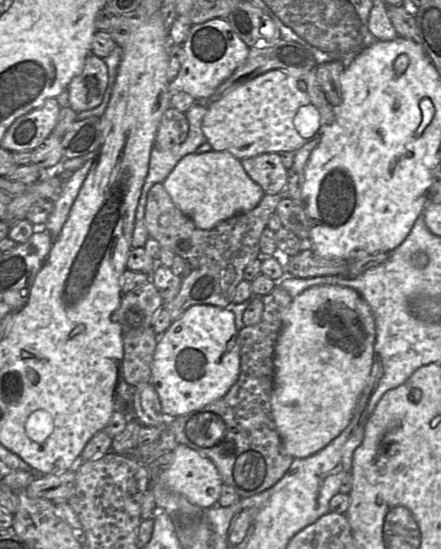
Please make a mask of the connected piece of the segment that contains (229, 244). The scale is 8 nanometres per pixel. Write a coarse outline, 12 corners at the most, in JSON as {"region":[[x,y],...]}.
{"region":[[162,183],[150,189],[149,237],[185,260],[173,321],[194,305],[230,309],[281,194],[211,230]]}

